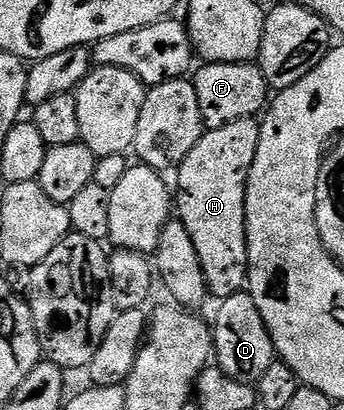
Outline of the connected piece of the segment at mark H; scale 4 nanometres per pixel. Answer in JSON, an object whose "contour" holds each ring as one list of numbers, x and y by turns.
{"contour":[[255,118,230,121,230,125,222,125,213,131,205,130,198,145,194,145,194,149,190,149,190,153,186,153,180,162,180,180,174,183,175,214,179,223,186,225,186,233,190,233,190,238,194,241,198,261,202,261,202,273,206,277,209,296,217,300,245,290,248,281,248,234,244,206,248,174,254,165,254,153,258,153,259,140,260,123]]}

